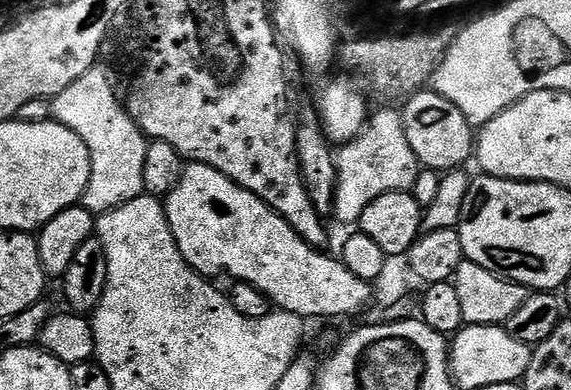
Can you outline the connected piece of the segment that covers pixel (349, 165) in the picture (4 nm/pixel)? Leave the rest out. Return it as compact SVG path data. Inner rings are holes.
M382 108L375 116L373 113L362 127L361 134L337 149L338 181L332 216L342 224L357 225L360 214L364 214L364 206L376 202L380 194L413 189L420 165L416 154L412 154L412 146L408 146L401 111L394 108Z

